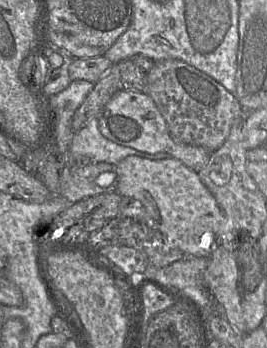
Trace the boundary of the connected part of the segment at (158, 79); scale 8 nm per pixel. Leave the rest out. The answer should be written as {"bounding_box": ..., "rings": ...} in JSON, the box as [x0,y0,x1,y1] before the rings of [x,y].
{"bounding_box":[142,59,244,152],"rings":[[[177,59],[154,61],[142,92],[148,94],[164,118],[171,138],[182,144],[200,146],[210,152],[227,140],[233,123],[244,116],[235,95],[195,67]]]}

